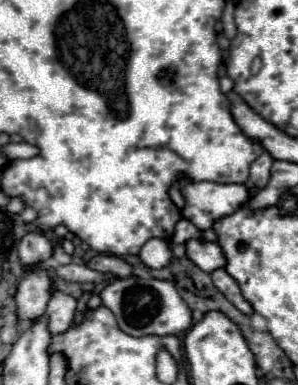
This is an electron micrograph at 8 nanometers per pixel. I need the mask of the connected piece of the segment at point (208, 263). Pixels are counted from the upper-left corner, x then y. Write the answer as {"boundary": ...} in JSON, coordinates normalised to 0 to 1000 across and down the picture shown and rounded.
{"boundary":[[[634,623],[621,634],[621,644],[628,644],[628,670],[641,681],[654,681],[695,712],[708,712],[728,696],[755,696],[762,691],[755,655],[742,649],[735,634],[681,629],[681,623]]]}

